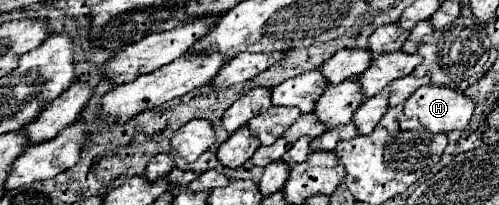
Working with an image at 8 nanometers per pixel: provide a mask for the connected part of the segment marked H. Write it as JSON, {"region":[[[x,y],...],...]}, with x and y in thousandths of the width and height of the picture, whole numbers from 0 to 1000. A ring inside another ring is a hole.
{"region":[[[858,410],[838,429],[814,498],[810,556],[818,576],[838,576],[862,644],[906,644],[930,634],[942,595],[950,507],[930,527],[930,488],[942,488],[894,420]]]}

